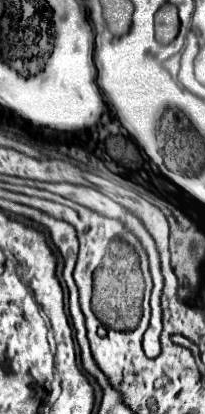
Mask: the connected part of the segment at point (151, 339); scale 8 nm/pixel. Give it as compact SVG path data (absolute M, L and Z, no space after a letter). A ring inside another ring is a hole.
M153 246L153 258L149 260L151 276L153 276L153 294L151 294L151 324L143 336L143 350L147 358L157 358L159 356L159 334L161 334L161 292L163 292L163 274L161 274L161 262L159 262L159 252L157 246Z

